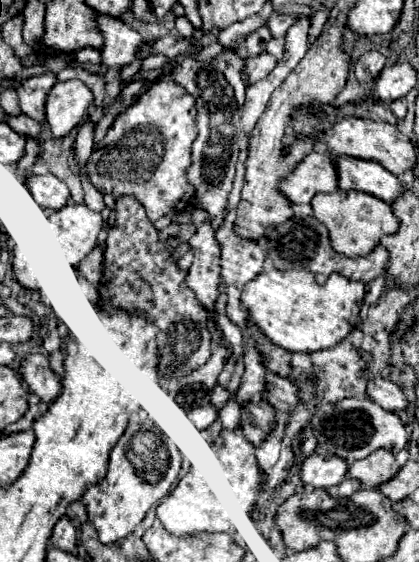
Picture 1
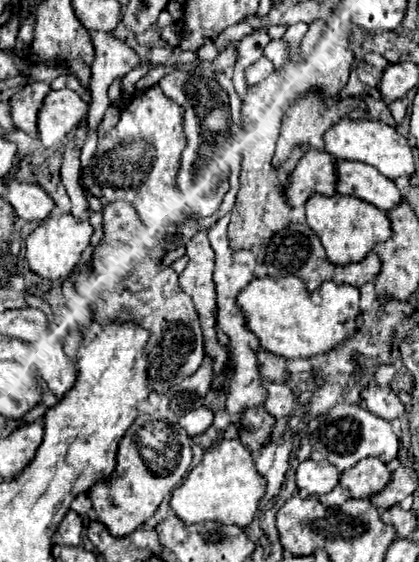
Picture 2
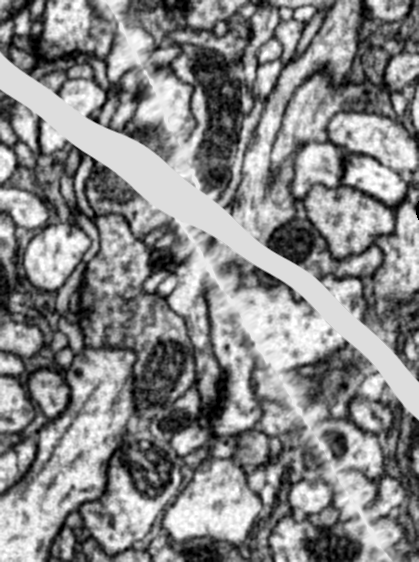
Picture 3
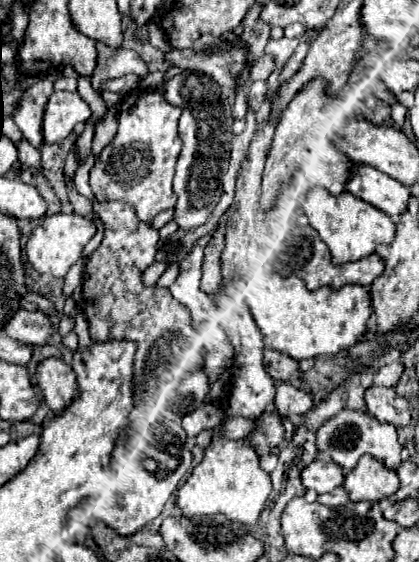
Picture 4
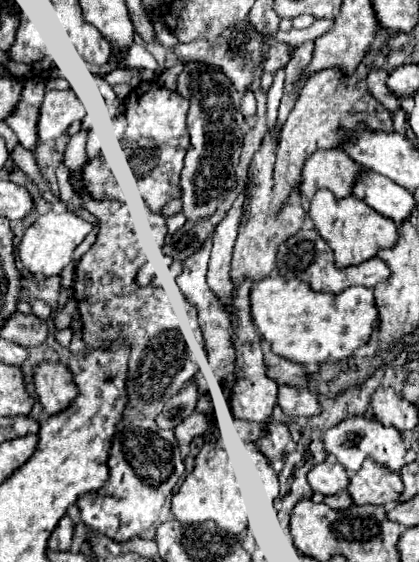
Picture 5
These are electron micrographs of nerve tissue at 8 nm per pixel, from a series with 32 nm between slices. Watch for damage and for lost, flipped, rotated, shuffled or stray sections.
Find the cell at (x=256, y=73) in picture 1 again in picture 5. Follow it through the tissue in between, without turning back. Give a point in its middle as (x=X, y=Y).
(x=278, y=57)

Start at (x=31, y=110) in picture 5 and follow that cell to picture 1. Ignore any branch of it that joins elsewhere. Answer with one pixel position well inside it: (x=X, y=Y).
(x=31, y=91)

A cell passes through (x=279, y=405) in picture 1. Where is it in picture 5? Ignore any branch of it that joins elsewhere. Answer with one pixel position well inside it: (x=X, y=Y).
(x=296, y=403)

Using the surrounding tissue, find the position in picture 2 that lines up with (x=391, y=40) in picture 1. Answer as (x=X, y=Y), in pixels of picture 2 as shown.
(x=392, y=38)

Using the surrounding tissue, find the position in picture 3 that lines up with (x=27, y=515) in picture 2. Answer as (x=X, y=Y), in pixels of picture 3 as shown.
(x=21, y=528)

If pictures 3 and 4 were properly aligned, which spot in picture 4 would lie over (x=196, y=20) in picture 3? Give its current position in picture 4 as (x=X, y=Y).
(x=184, y=42)

